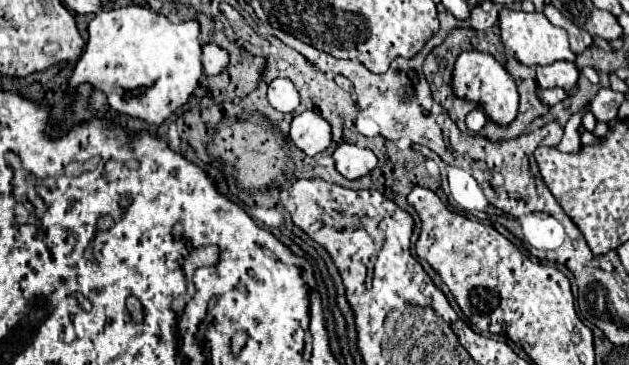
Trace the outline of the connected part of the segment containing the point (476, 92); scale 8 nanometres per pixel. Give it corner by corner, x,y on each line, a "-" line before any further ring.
463,51
455,59
455,65
453,65
453,71
451,71
451,91
453,91
453,95
457,99
479,103
479,107
483,107
487,117
493,123
501,125
501,127
507,127
517,117
519,93
517,93
515,79
489,53
483,53
483,51

